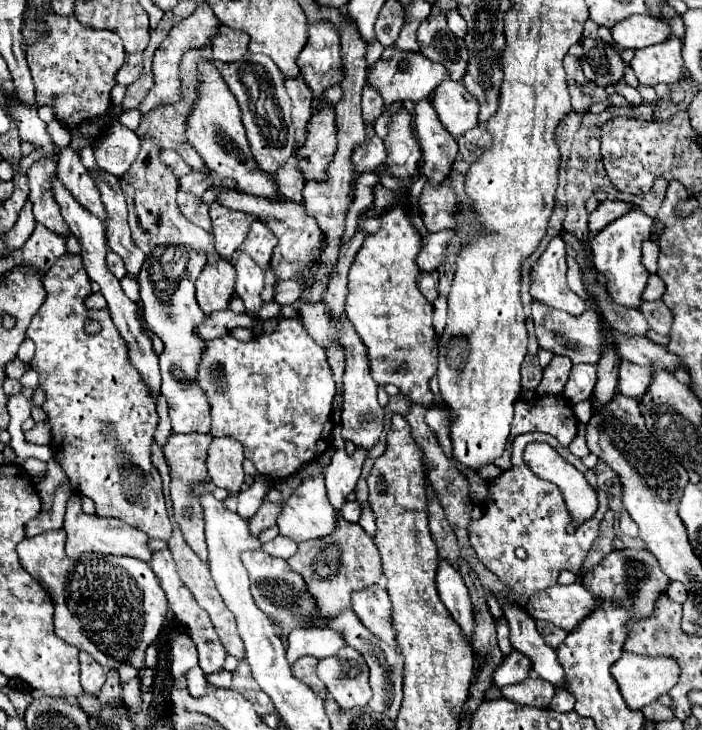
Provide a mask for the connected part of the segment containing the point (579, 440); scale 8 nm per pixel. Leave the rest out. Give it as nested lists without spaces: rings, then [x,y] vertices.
[[[579,423],[578,432],[576,433],[576,439],[573,439],[573,441],[570,443],[570,451],[579,458],[583,458],[589,453],[585,438],[585,430],[586,425]]]

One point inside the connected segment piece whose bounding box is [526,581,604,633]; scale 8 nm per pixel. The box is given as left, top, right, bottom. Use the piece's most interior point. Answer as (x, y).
(565, 607)

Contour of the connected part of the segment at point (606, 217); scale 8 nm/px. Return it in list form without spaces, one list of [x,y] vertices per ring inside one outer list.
[[[606,199],[598,203],[598,207],[588,215],[588,231],[590,235],[596,235],[600,229],[604,229],[608,223],[612,223],[620,213],[628,211],[630,205],[620,199]]]

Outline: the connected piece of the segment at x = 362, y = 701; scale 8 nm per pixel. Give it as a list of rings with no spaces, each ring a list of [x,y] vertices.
[[[344,647],[338,655],[322,659],[318,663],[318,677],[326,685],[328,695],[342,709],[364,707],[372,697],[368,685],[368,665],[352,647]]]

